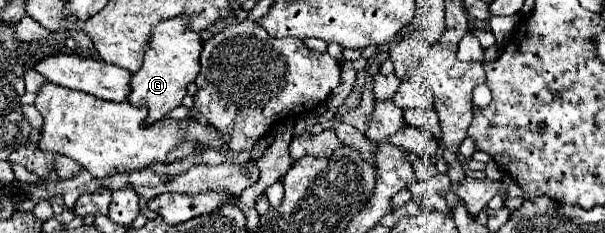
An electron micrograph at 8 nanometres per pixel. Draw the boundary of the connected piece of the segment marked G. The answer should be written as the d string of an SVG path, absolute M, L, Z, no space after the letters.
M186 17L162 21L154 27L146 55L142 61L142 67L132 73L130 77L130 95L128 101L138 107L148 109L148 117L144 119L144 125L154 125L160 121L168 111L178 107L186 95L188 83L192 83L200 71L200 51L202 51L202 37L196 31L190 31L186 27Z

